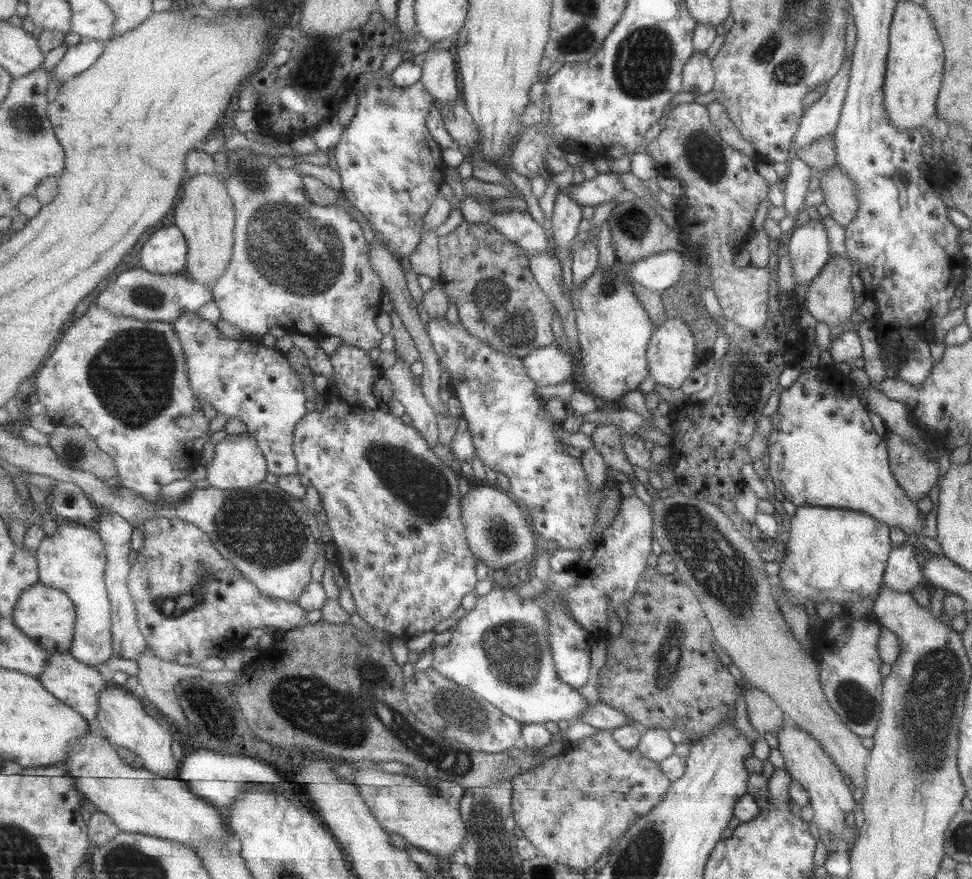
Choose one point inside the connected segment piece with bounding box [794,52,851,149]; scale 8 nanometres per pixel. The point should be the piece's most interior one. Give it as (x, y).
(822, 117)

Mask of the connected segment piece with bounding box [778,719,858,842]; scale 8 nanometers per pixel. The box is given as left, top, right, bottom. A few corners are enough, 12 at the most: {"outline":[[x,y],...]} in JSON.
{"outline":[[787,719],[778,748],[819,830],[856,841],[852,787],[820,742]]}

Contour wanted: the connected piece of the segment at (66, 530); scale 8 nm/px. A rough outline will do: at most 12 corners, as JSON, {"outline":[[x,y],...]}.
{"outline":[[64,520],[40,546],[40,582],[78,607],[72,654],[115,660],[109,549]]}

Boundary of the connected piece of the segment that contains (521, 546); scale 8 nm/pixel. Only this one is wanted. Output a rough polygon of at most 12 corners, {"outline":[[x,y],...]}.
{"outline":[[476,484],[462,501],[472,552],[492,570],[542,542],[511,492]]}

